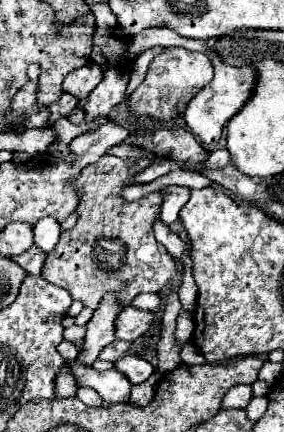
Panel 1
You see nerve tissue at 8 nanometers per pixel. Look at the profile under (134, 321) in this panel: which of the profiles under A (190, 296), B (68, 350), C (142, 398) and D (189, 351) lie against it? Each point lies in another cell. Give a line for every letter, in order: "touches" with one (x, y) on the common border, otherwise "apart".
A: apart
B: apart
C: apart
D: apart

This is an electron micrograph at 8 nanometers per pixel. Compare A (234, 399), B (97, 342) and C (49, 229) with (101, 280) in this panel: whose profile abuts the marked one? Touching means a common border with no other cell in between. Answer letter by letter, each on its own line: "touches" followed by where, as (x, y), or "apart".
A: apart
B: touches (116, 299)
C: touches (56, 244)

